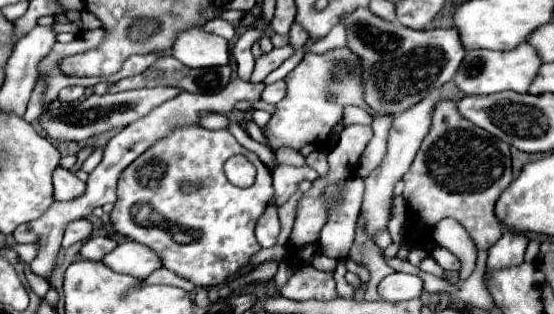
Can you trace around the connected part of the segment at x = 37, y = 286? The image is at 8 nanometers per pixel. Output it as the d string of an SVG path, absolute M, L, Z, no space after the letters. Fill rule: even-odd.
M23 262L23 265L25 266L25 276L28 279L31 289L41 298L44 298L51 287L50 283L34 274L27 263Z

